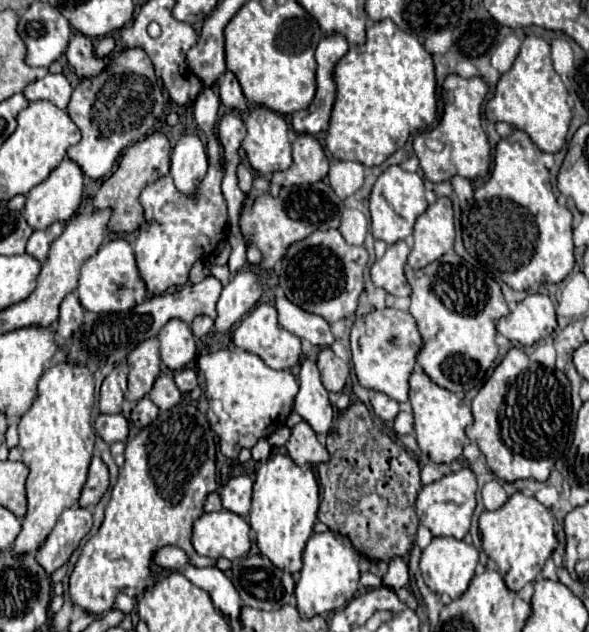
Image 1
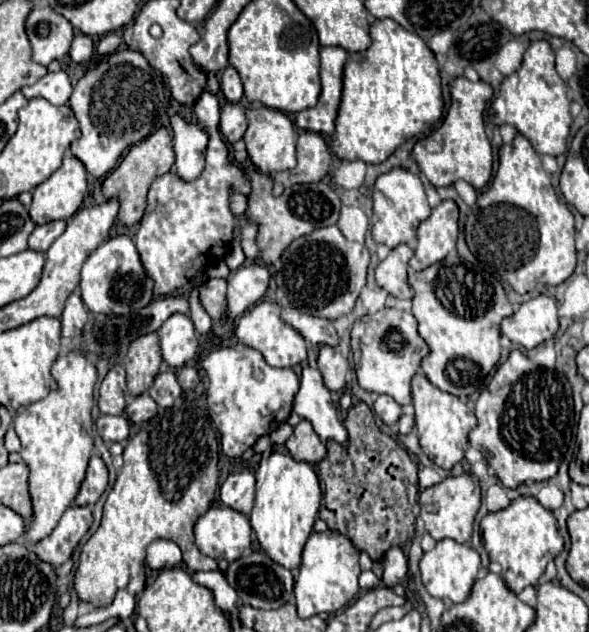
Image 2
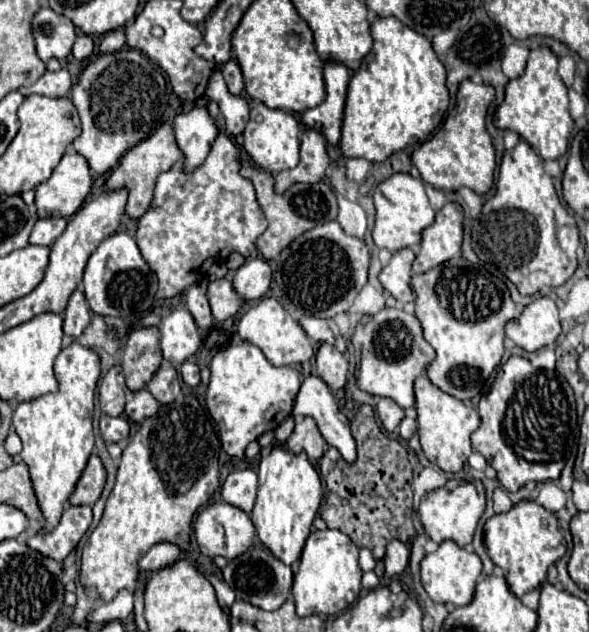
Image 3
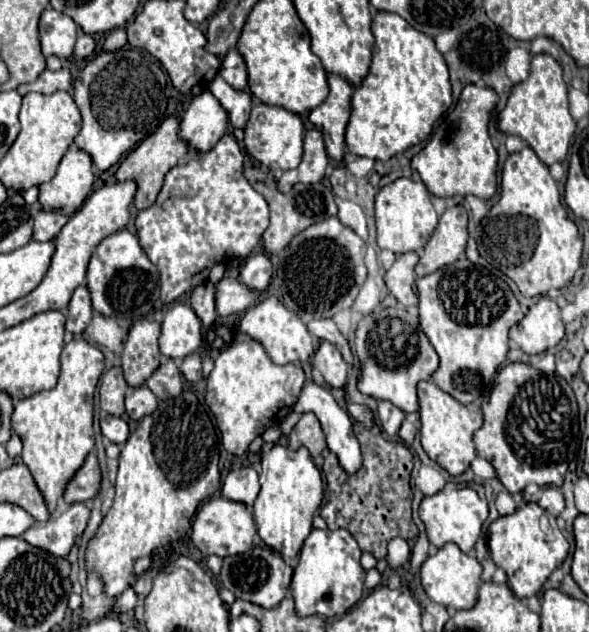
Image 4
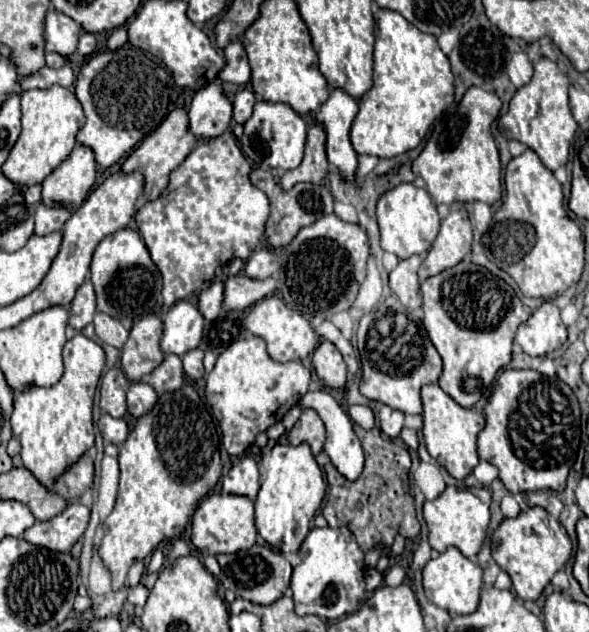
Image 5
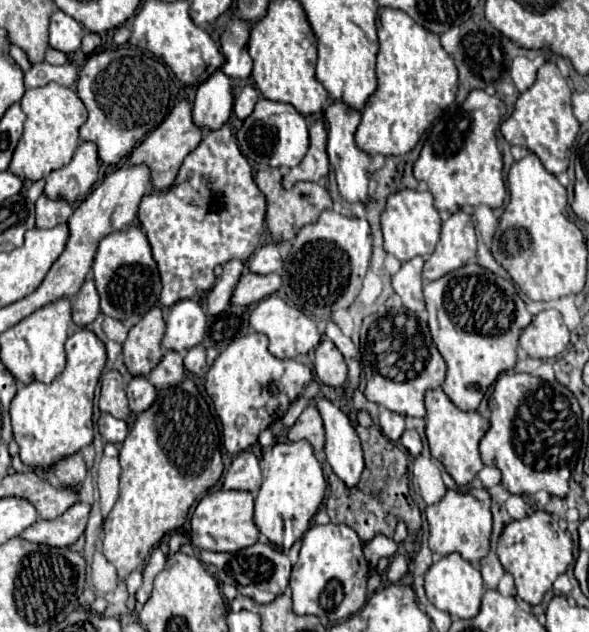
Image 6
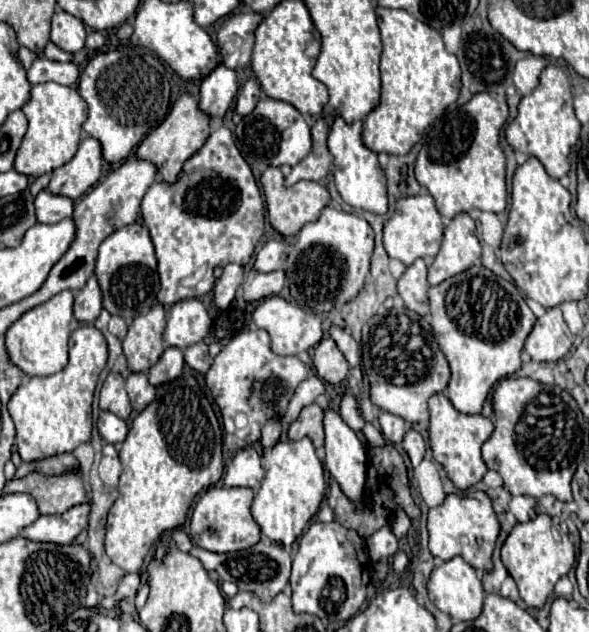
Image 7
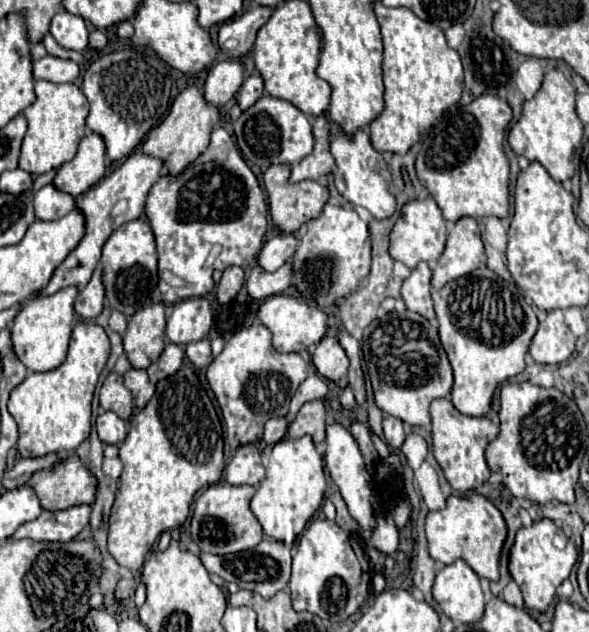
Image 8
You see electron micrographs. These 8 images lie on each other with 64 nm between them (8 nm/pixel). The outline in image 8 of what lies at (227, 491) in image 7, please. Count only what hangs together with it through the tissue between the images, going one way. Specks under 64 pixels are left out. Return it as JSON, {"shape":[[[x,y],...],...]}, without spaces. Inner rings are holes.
{"shape":[[[212,484],[208,486],[194,504],[190,536],[202,552],[210,554],[232,554],[254,548],[262,540],[262,526],[250,512],[250,500],[254,496],[252,486],[230,486]]]}

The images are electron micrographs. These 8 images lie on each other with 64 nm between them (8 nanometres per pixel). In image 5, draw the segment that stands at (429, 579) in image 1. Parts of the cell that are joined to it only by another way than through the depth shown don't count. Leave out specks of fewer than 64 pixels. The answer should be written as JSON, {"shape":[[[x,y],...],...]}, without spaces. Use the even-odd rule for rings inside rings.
{"shape":[[[450,546],[446,548],[446,552],[442,552],[438,558],[432,558],[424,566],[422,582],[424,582],[424,590],[430,602],[454,614],[470,614],[476,610],[478,600],[480,600],[482,568],[470,558],[466,558],[456,546]]]}

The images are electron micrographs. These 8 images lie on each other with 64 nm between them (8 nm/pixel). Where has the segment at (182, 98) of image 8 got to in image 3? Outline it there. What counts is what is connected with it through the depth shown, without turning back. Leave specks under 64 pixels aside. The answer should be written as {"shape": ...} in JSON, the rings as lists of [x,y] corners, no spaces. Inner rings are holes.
{"shape":[[[162,124],[150,138],[142,140],[140,144],[136,144],[132,150],[126,152],[126,156],[122,158],[120,166],[110,174],[110,178],[106,180],[106,188],[108,190],[122,190],[128,188],[128,202],[126,202],[126,216],[132,220],[138,220],[152,202],[152,190],[154,190],[154,182],[158,178],[158,174],[170,170],[178,160],[182,158],[176,140],[174,140],[174,130],[170,124]]]}

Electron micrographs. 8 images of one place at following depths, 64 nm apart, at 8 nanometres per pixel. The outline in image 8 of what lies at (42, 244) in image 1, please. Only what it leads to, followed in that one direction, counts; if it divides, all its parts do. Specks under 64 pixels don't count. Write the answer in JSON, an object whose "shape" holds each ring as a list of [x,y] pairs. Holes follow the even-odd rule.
{"shape":[[[48,184],[46,188],[34,194],[34,210],[36,210],[36,218],[40,220],[46,222],[60,220],[68,212],[72,212],[72,208],[74,208],[74,198],[70,194],[56,190],[52,184]]]}

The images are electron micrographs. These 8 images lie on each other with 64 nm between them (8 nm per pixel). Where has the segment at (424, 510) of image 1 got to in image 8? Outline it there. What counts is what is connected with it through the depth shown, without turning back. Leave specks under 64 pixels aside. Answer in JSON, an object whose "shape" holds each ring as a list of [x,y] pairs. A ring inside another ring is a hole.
{"shape":[[[478,494],[472,496],[450,496],[446,508],[428,512],[426,516],[426,538],[430,556],[442,564],[452,564],[456,558],[468,562],[468,566],[488,580],[498,580],[498,554],[506,538],[506,524],[496,506]]]}

